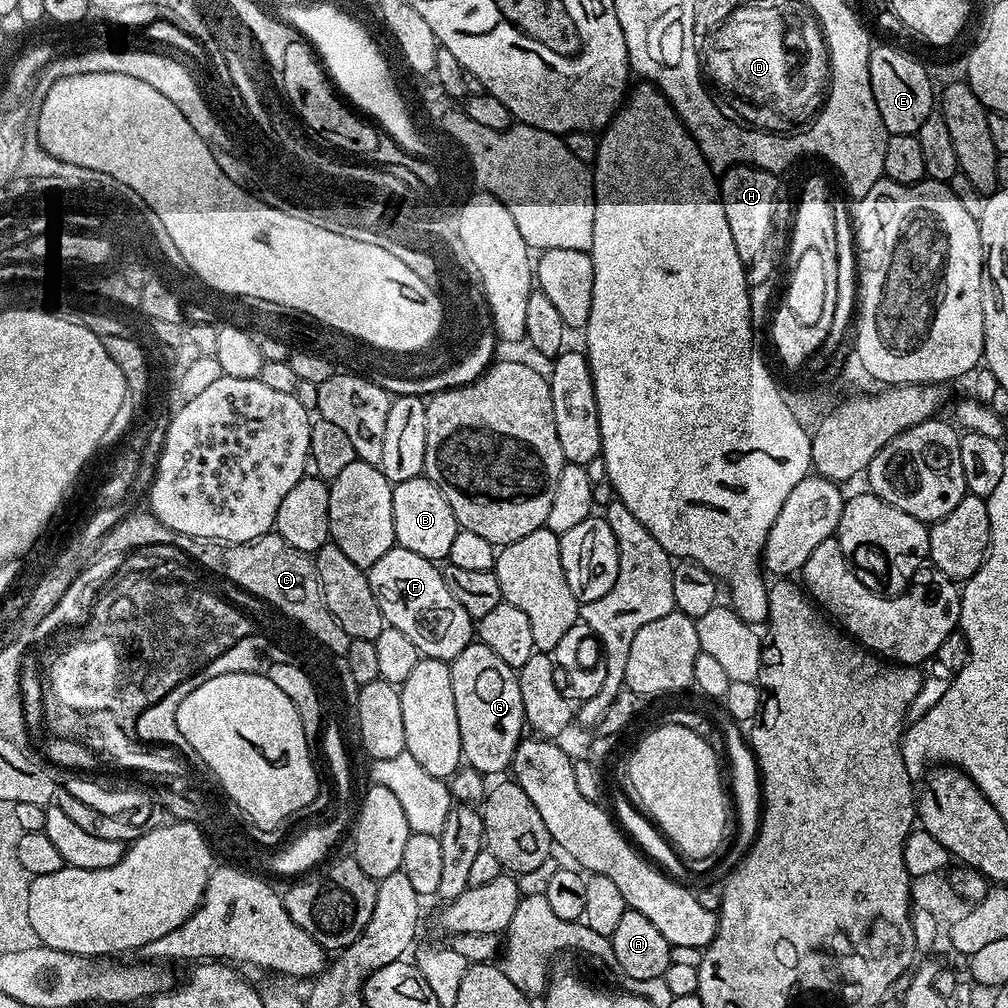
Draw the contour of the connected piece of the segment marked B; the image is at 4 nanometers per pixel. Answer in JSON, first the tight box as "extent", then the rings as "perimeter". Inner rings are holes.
{"extent":[392,474,458,562],"perimeter":[[[421,474],[392,485],[392,513],[399,547],[414,550],[414,554],[422,554],[422,558],[433,562],[447,561],[458,525],[450,502],[446,502],[442,490],[438,490],[432,480]]]}

